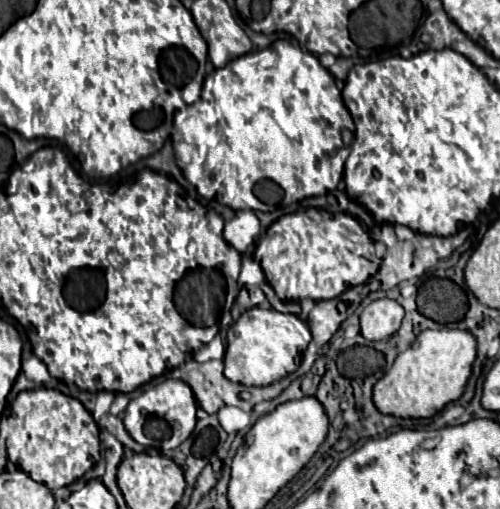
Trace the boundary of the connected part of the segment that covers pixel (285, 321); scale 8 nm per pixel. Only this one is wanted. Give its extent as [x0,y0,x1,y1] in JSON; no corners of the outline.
[224,307,310,387]

